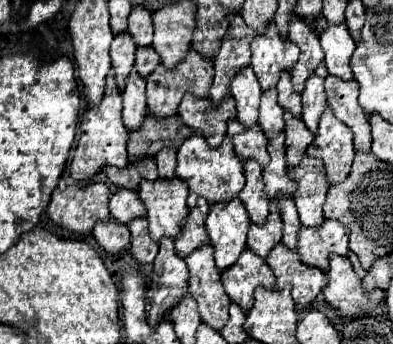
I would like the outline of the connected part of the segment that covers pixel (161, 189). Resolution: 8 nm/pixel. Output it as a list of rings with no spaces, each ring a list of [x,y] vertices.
[[[179,177],[171,179],[143,179],[139,195],[147,209],[149,231],[155,241],[161,237],[177,237],[177,231],[185,223],[187,207],[187,185]]]

